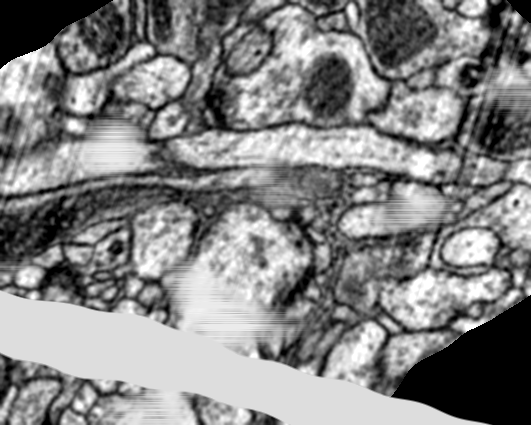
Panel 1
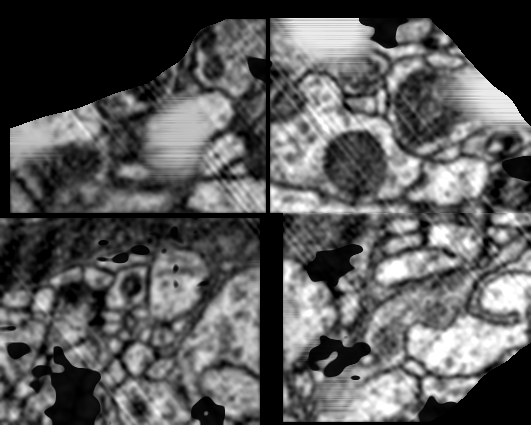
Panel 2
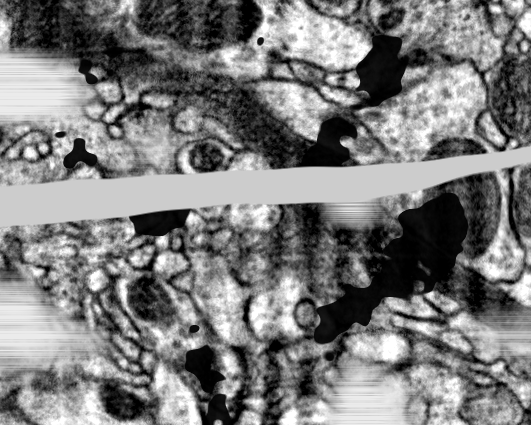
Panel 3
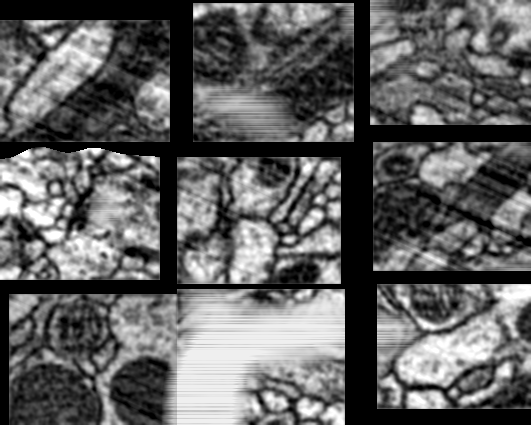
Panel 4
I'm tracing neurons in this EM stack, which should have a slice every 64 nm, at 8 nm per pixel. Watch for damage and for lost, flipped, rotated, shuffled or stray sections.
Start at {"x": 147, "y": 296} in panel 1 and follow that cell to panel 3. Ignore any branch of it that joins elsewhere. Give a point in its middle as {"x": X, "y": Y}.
{"x": 219, "y": 240}

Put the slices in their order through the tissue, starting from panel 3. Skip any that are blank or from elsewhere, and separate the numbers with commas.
3, 4, 2, 1

